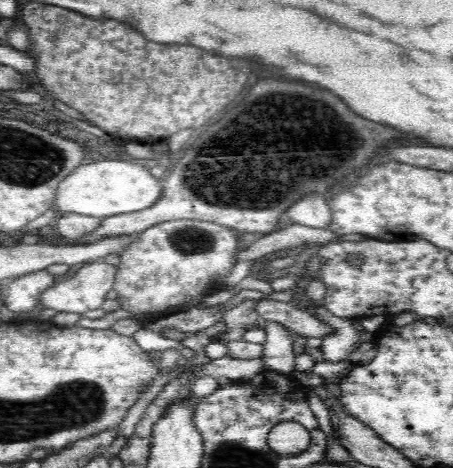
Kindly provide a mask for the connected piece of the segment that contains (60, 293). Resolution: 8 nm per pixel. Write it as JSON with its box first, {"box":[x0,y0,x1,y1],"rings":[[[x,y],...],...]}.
{"box":[40,260,116,314],"rings":[[[103,260],[79,265],[70,276],[44,291],[40,300],[42,306],[43,308],[52,308],[57,312],[77,312],[81,314],[88,310],[101,308],[102,302],[106,300],[106,294],[113,289],[116,273],[116,267]]]}

